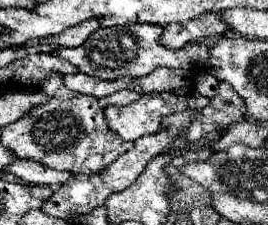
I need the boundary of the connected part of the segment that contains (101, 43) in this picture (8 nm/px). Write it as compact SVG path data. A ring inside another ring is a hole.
M127 24L127 26L111 26L111 28L99 28L89 36L89 40L83 46L77 48L59 48L59 56L75 64L83 74L97 76L101 80L115 80L121 76L141 78L151 74L159 66L167 68L187 68L193 72L205 70L209 48L199 42L187 42L179 50L171 50L163 46L161 40L163 26L155 24Z

